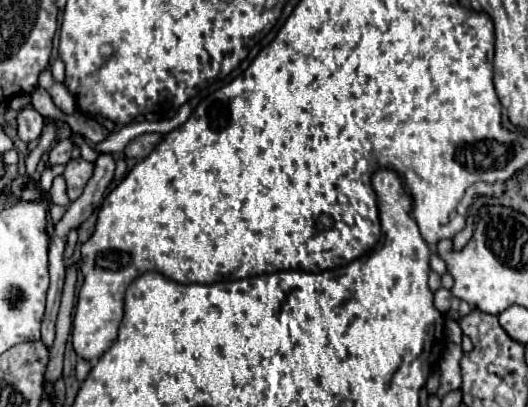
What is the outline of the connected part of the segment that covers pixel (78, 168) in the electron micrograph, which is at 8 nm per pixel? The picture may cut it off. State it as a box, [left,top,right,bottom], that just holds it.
[64,159,94,201]

